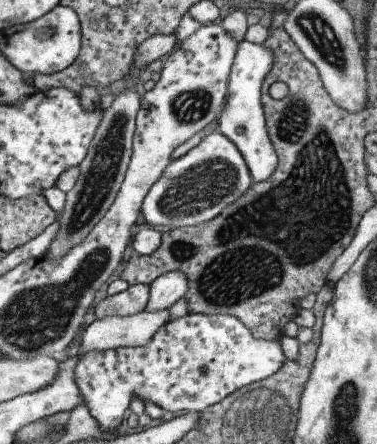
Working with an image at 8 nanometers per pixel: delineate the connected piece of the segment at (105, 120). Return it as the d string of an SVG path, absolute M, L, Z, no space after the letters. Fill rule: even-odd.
M175 33L156 34L145 39L136 48L133 62L125 75L124 89L115 97L112 104L101 113L101 120L96 133L90 142L86 157L79 163L80 175L73 189L65 194L66 203L58 217L58 231L50 244L49 250L43 255L44 260L57 264L73 247L82 243L93 227L108 213L109 207L114 203L118 190L125 178L129 161L133 152L133 135L135 132L135 119L141 106L141 99L136 90L136 83L140 73L146 65L169 55L176 47L178 39Z

